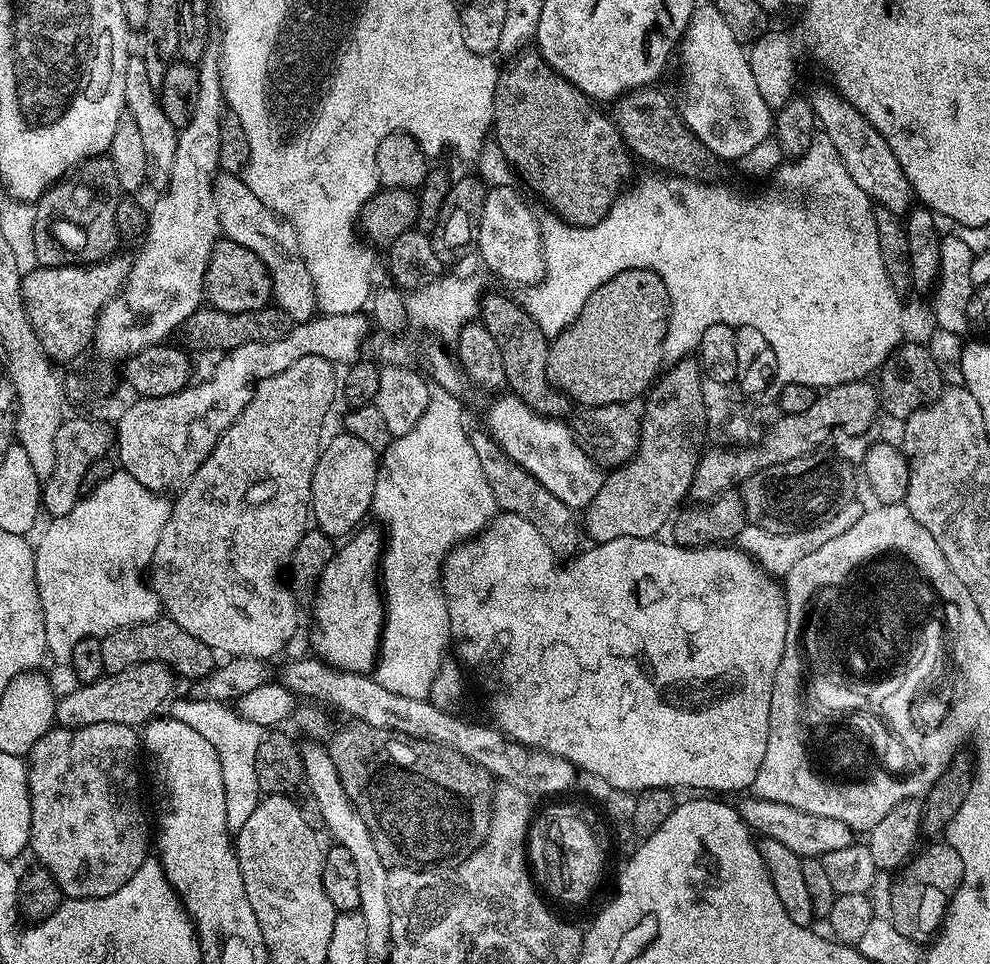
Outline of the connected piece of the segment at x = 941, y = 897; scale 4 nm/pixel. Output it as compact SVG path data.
M947 842L929 844L932 845L925 852L917 851L909 859L892 888L892 925L898 934L917 942L931 941L937 935L950 898L956 895L960 883L964 881L964 867L962 858L958 858L958 850L954 850Z

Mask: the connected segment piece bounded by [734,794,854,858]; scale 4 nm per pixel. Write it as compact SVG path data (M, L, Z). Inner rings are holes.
M754 794L741 795L737 800L740 801L735 801L736 811L757 837L774 838L774 842L782 842L782 846L794 850L794 854L798 854L801 858L805 856L822 858L830 850L842 850L842 846L850 846L854 843L854 831L846 822L838 822L834 818L822 818L816 814L806 814L780 802L758 798Z

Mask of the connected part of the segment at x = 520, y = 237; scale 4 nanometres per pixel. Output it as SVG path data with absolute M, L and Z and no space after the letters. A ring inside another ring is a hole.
M492 186L488 188L486 202L482 206L482 222L478 230L476 248L484 259L484 264L496 276L519 286L531 286L544 279L544 247L540 237L540 221L537 213L528 209L528 204L515 192L512 186Z

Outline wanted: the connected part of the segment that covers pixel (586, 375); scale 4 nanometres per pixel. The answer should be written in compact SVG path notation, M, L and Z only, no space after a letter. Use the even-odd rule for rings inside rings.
M631 268L622 270L622 274L614 274L610 282L598 286L590 298L586 298L586 306L582 306L582 314L566 326L548 345L548 361L546 374L553 386L560 389L569 401L586 408L610 406L611 404L631 405L632 400L639 401L648 389L656 383L664 359L664 339L668 325L670 310L670 294L666 294L666 282L658 278L656 272Z

